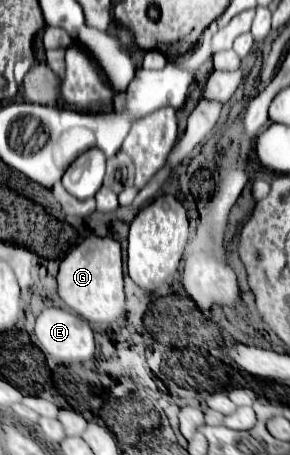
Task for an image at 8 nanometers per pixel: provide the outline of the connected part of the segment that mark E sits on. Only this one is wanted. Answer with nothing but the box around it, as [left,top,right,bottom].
[35,308,95,362]

